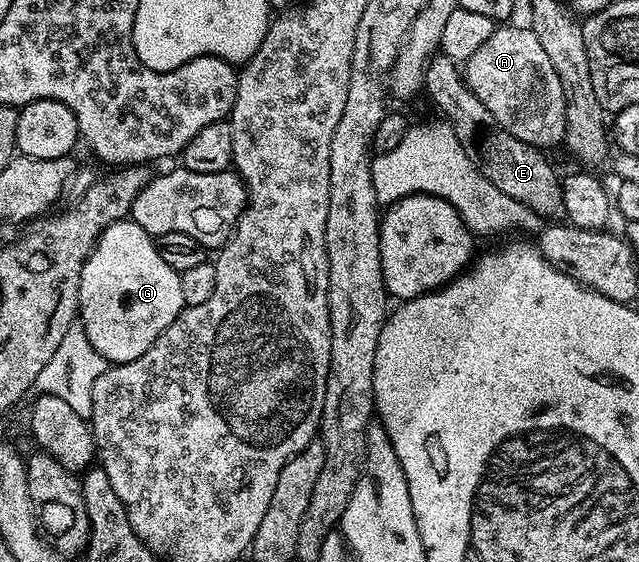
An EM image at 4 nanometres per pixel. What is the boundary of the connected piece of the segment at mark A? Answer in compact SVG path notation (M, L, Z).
M511 25L496 26L489 41L485 41L485 45L481 45L481 49L477 49L477 53L473 53L473 57L467 59L467 88L481 101L481 105L485 105L485 109L489 109L489 113L493 113L493 117L497 117L497 125L513 133L513 137L540 149L555 147L558 143L560 146L567 138L565 93L561 89L561 77L557 77L557 72L553 69L541 41L537 41L537 33L533 33L530 26L507 26Z

